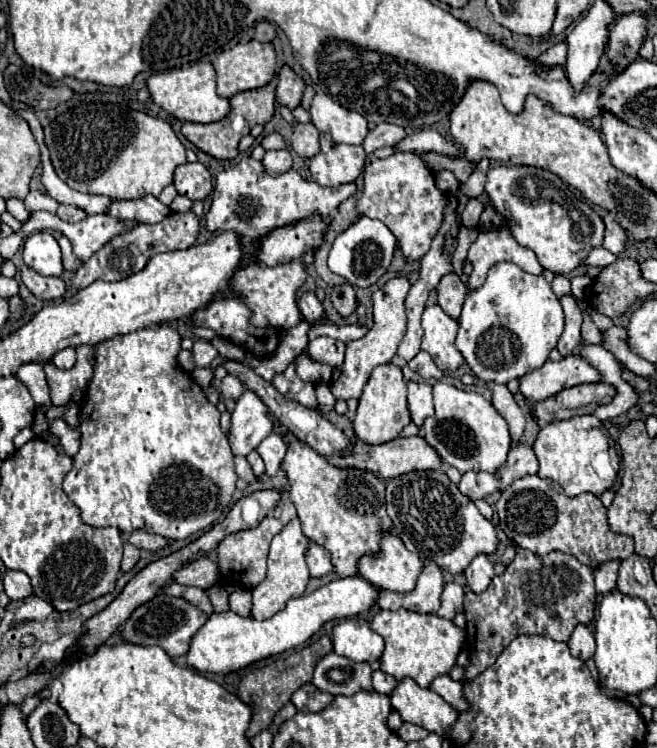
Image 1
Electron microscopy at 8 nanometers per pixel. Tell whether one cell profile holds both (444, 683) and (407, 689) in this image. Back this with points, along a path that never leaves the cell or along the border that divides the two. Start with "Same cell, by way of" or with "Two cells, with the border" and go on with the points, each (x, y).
Two cells, with the border (429, 687), (433, 692), (437, 692), (445, 702), (458, 709), (458, 711)

